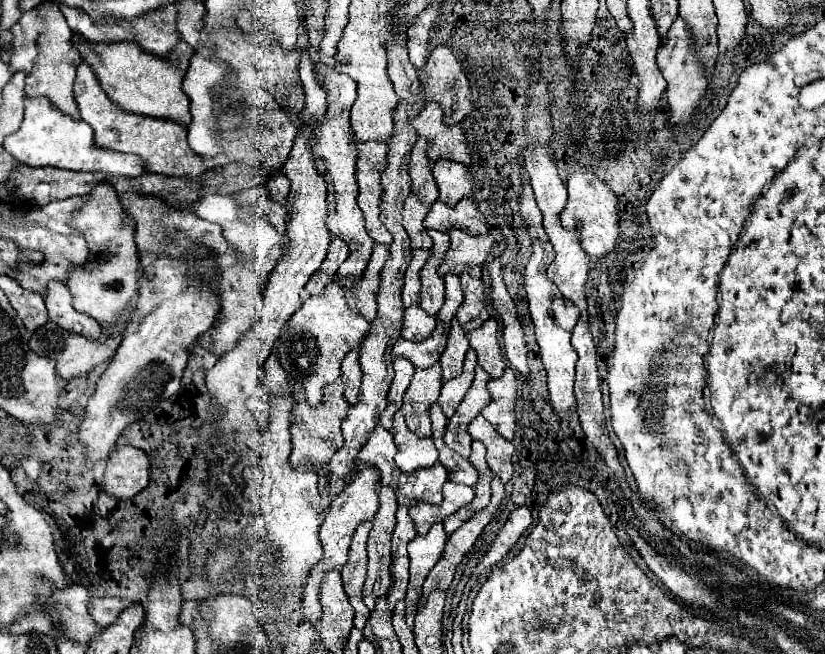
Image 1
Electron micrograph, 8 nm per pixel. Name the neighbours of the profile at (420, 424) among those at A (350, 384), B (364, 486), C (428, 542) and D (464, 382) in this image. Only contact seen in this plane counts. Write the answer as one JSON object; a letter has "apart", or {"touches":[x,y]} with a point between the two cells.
{"A":"apart","B":"apart","C":"apart","D":{"touches":[440,391]}}

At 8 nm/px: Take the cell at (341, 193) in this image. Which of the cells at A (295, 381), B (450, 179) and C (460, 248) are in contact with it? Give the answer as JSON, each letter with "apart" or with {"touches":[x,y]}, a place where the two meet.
{"A":{"touches":[340,284]},"B":"apart","C":"apart"}

